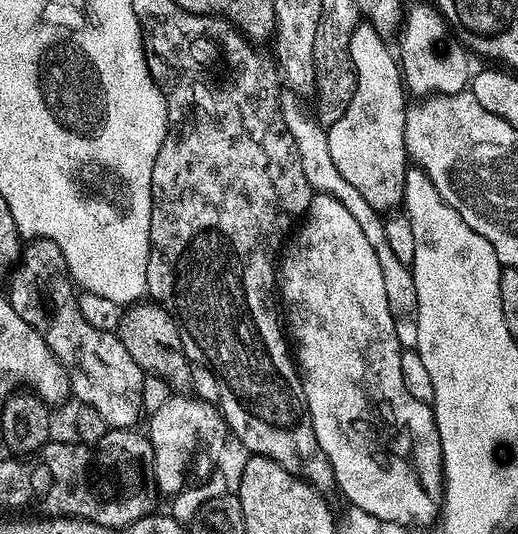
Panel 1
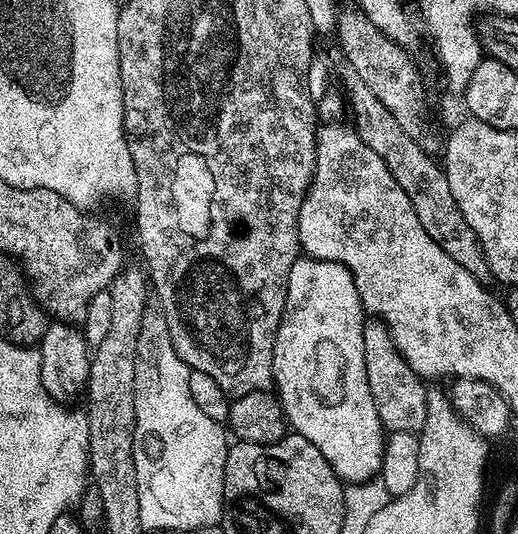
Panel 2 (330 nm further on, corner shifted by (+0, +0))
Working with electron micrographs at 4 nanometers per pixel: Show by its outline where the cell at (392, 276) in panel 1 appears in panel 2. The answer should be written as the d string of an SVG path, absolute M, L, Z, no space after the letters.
M368 322L364 325L364 349L366 350L366 378L370 382L370 394L374 394L380 420L389 433L419 433L426 422L429 389L421 376L410 370L403 354L396 349L396 343L388 333L388 325L383 322L375 323Z

